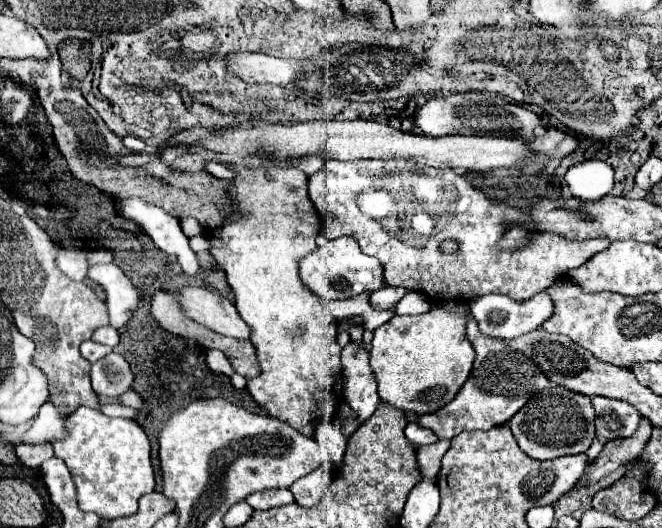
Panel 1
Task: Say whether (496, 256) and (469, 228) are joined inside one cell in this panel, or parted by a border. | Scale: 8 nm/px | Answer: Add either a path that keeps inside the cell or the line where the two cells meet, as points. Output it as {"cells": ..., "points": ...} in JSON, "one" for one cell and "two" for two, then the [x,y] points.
{"cells":"one","points":[[482,244]]}

